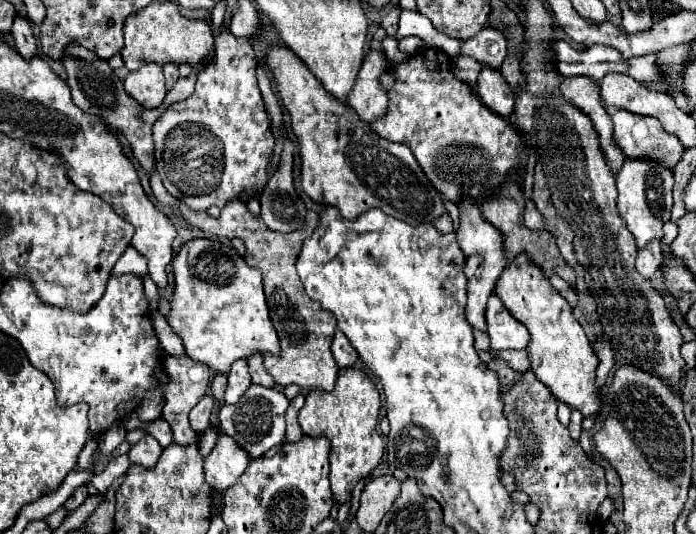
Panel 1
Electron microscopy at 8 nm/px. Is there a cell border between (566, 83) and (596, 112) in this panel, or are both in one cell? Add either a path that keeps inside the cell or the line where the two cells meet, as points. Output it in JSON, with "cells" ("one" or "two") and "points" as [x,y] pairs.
{"cells":"one","points":[[581,92]]}

